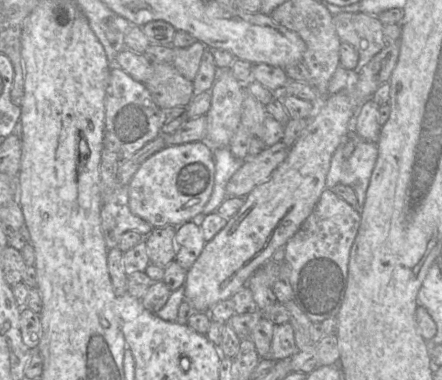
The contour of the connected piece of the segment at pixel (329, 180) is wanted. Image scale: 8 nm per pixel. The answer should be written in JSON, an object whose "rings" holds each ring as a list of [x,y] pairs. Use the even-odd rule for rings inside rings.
{"rings":[[[351,131],[333,153],[326,176],[327,189],[337,184],[344,184],[353,188],[358,201],[357,211],[360,213],[360,220],[377,157],[377,145],[361,140],[354,131]],[[348,141],[354,142],[355,149],[349,158],[345,158],[343,149],[344,144]]]}

